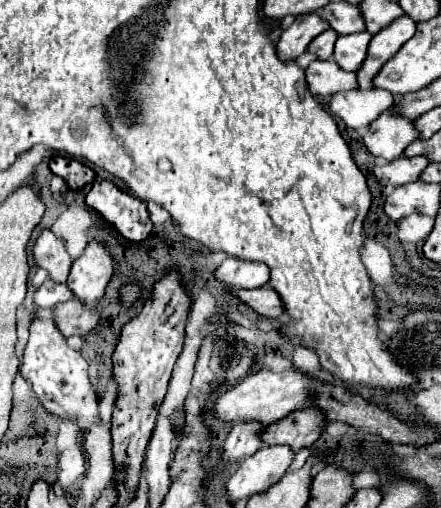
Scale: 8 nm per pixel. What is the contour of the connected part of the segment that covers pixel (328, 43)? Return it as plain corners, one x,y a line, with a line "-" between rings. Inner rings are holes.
328,28
328,30
324,30
322,34
318,34
318,36
308,44
308,52
316,54
320,60
330,60
336,38
338,38
338,34

